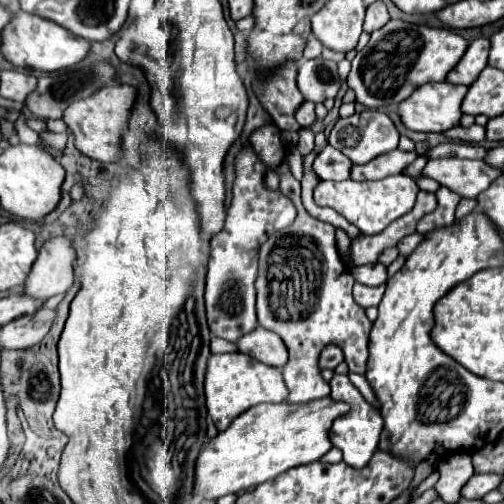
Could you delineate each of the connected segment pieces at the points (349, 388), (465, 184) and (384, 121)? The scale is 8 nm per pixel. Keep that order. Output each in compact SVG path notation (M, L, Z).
M335 374L331 384L331 396L337 400L343 400L351 406L349 414L343 418L337 418L331 426L331 442L335 448L339 448L343 452L343 462L349 464L351 468L363 468L367 466L367 460L371 460L371 456L377 450L379 444L379 436L383 430L383 418L379 414L379 410L375 410L363 396L361 392L351 384L351 380L347 376L339 376Z
M437 158L427 162L421 176L431 176L441 186L451 188L463 198L477 198L483 190L489 188L493 180L501 176L501 170L489 166L483 160Z
M363 110L349 118L339 118L329 134L329 144L341 150L353 164L367 164L369 160L377 158L379 154L391 152L399 144L399 132L391 118L379 110Z

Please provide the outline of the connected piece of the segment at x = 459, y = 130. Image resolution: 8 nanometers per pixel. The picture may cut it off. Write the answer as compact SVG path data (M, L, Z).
M473 124L469 128L463 126L455 126L451 130L445 130L443 136L451 138L451 140L461 140L461 142L469 142L469 144L481 144L485 140L485 128L479 124Z

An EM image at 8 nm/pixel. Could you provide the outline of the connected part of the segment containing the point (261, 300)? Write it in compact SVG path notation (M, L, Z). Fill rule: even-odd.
M264 125L253 132L251 146L259 154L261 162L279 174L281 194L285 194L297 208L297 218L293 224L271 234L271 238L259 248L259 276L255 282L257 318L263 328L279 334L289 350L289 362L283 368L283 378L289 388L287 402L309 402L329 394L329 384L321 378L319 370L319 354L327 344L340 346L350 372L365 374L369 333L373 323L351 296L355 280L339 256L335 228L309 216L303 208L301 186L289 170L285 149L280 135L274 134L274 126Z

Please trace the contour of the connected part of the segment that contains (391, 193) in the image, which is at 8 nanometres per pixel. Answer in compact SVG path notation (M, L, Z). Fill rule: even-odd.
M387 176L383 180L375 182L355 182L355 180L343 180L343 182L319 182L315 186L315 202L319 206L329 206L337 210L341 216L345 216L351 224L355 224L363 234L379 234L385 230L393 220L407 214L417 198L419 186L411 176Z

